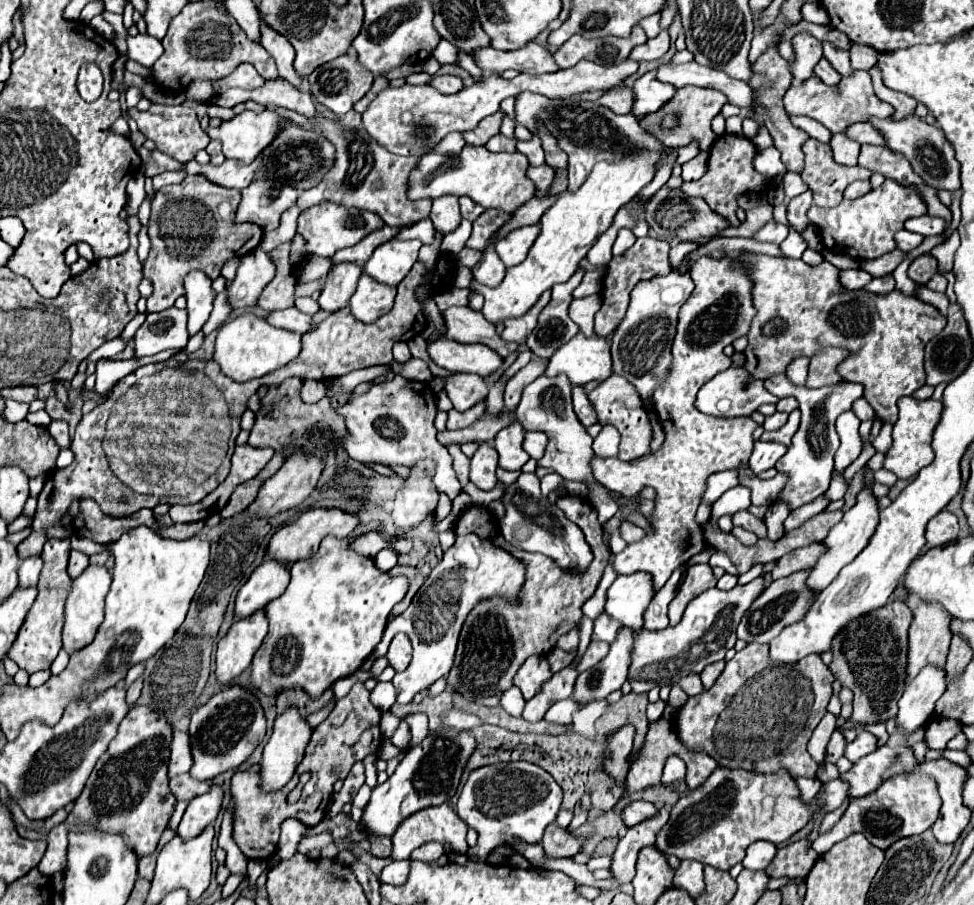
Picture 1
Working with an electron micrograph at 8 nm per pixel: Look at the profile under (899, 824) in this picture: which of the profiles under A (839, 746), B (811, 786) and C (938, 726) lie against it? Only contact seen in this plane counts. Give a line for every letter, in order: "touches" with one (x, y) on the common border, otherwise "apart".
A: apart
B: apart
C: apart

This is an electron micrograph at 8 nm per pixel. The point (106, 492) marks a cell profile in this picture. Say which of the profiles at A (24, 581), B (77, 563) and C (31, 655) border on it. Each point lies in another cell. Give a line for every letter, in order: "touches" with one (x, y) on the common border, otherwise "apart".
A: touches (30, 556)
B: apart
C: touches (43, 546)

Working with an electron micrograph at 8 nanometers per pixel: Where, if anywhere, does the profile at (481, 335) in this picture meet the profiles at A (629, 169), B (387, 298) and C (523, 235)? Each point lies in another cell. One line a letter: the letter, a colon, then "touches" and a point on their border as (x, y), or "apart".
A: touches (486, 319)
B: apart
C: apart

